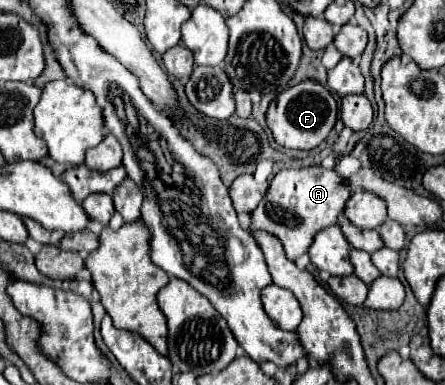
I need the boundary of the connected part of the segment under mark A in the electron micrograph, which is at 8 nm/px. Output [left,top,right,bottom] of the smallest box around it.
[250,166,352,260]

